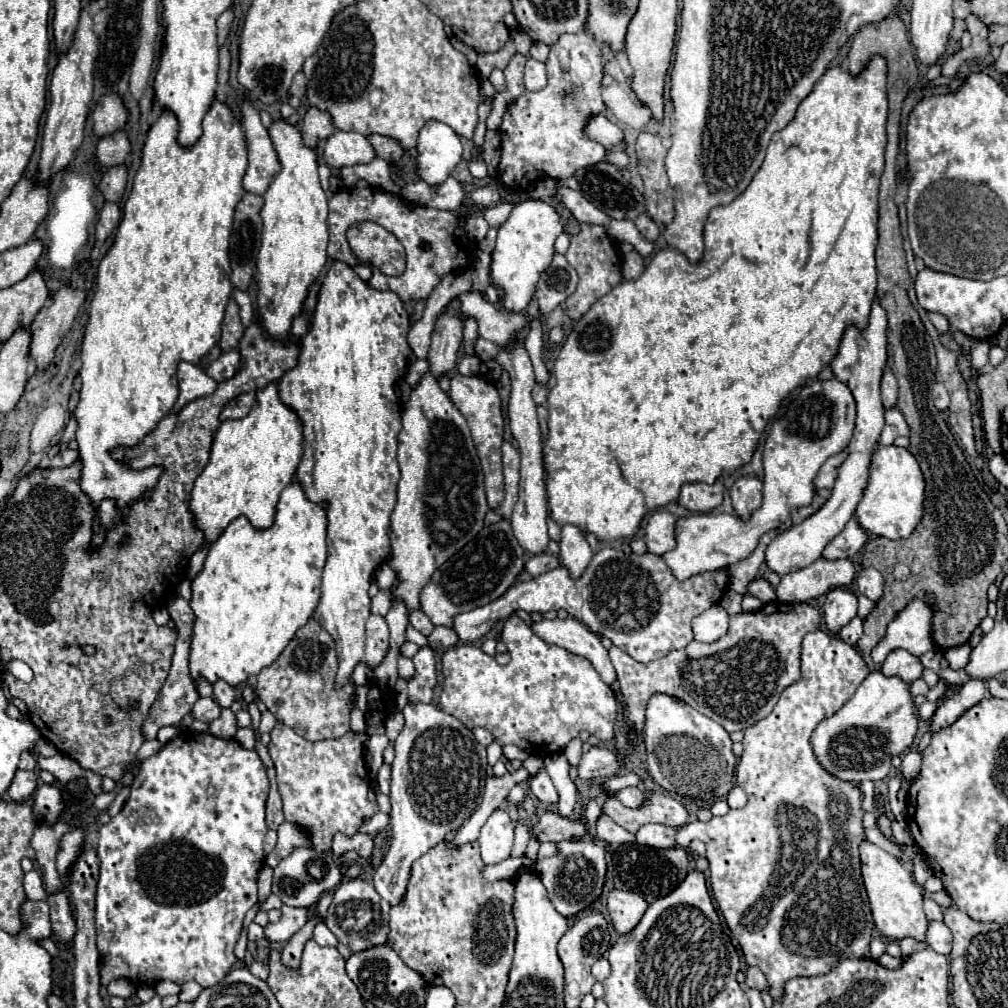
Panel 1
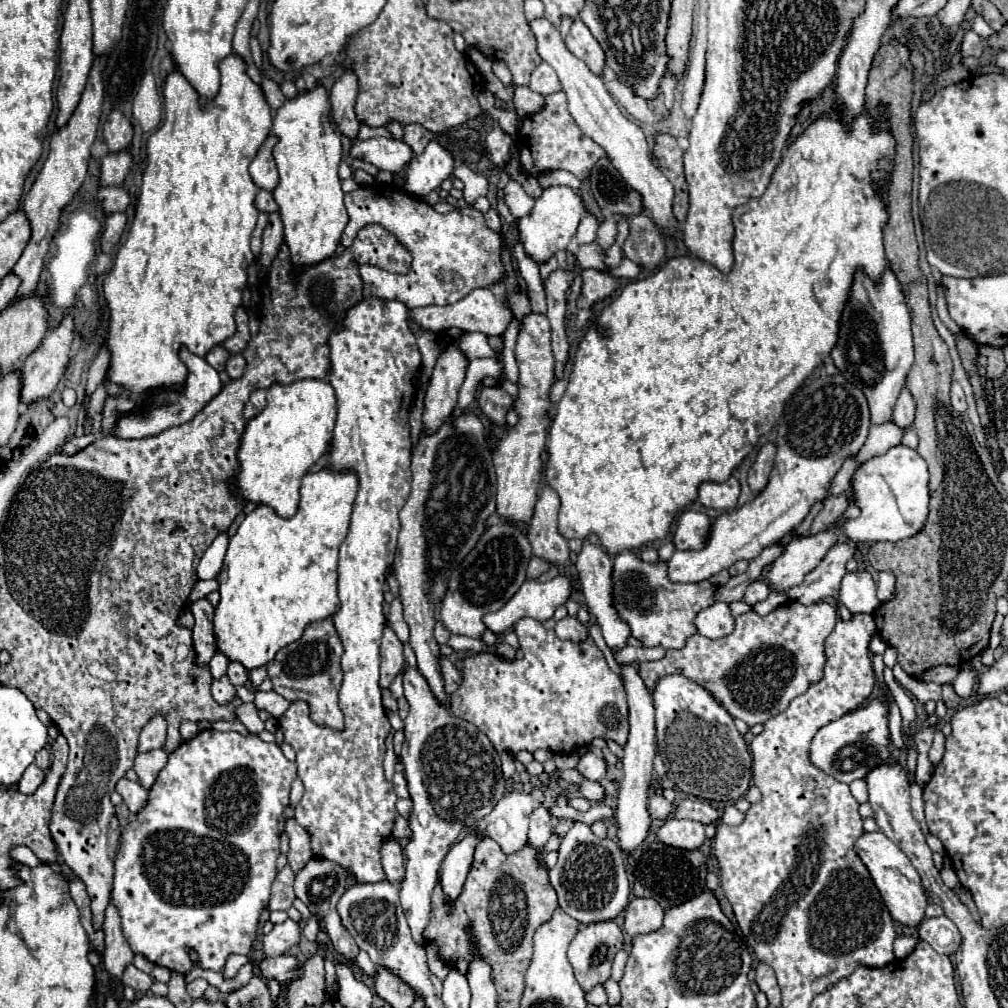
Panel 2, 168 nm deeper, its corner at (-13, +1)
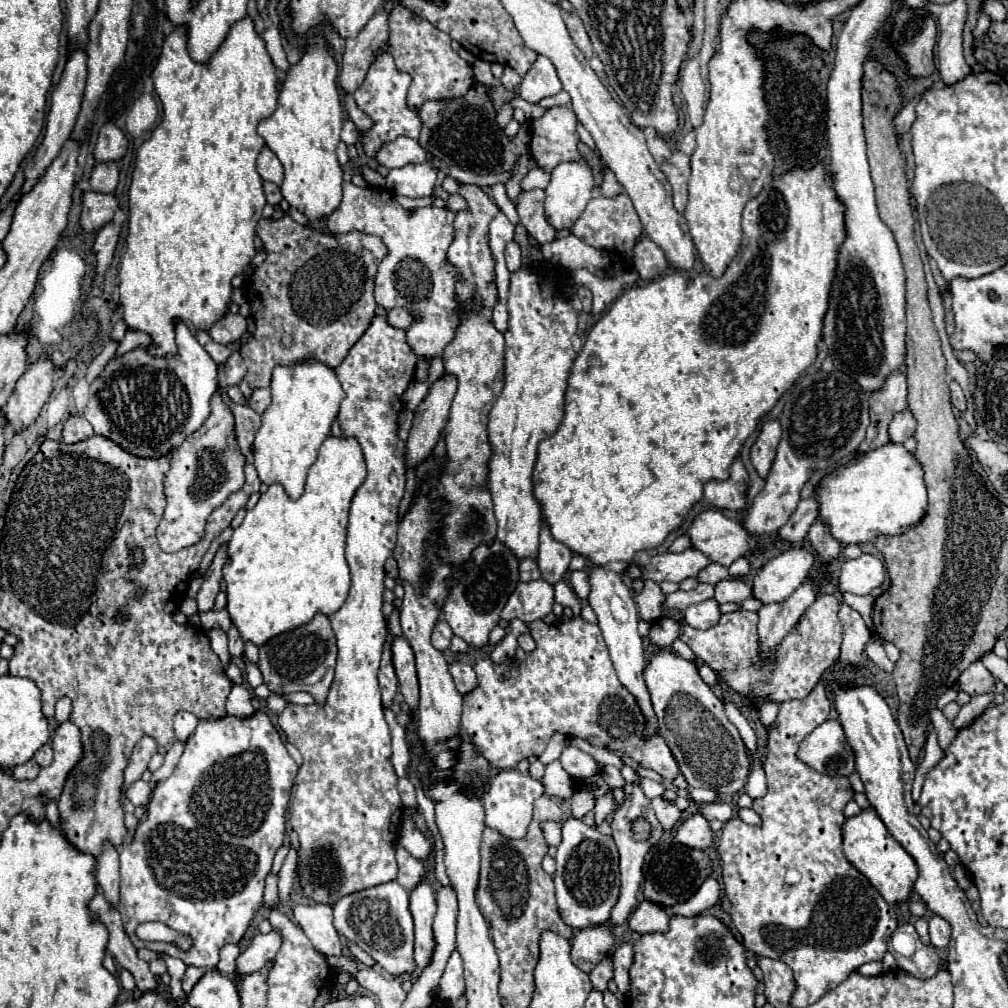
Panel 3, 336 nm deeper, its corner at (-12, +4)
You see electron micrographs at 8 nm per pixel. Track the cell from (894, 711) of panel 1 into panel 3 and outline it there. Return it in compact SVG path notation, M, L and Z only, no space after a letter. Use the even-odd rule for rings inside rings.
M837 720L819 724L799 746L797 758L813 770L829 776L849 776L855 770L853 752Z

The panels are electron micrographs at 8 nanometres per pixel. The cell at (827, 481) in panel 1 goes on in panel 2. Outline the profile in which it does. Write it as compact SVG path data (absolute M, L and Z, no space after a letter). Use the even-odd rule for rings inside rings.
M886 423L886 425L872 425L866 443L862 445L862 449L858 453L854 453L854 461L856 467L864 465L868 459L886 453L890 447L896 447L902 441L902 435L906 431L914 429L910 427L898 427L896 423Z

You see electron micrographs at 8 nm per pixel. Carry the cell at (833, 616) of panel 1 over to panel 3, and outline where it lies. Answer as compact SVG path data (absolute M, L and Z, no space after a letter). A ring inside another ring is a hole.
M861 554L855 560L845 560L839 574L839 590L857 596L869 594L885 580L885 564L873 554Z

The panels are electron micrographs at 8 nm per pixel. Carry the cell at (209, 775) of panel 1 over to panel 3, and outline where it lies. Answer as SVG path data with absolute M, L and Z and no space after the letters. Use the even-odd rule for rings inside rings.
M257 710L247 718L237 718L237 716L223 716L223 718L201 718L199 726L195 730L195 734L185 742L185 750L183 756L175 768L175 772L157 786L153 800L149 804L149 818L137 826L137 832L133 836L133 840L129 844L121 844L119 856L121 856L121 902L119 902L119 910L123 916L123 924L125 924L125 932L131 938L131 942L135 944L135 948L151 948L157 952L165 952L171 956L181 958L185 964L193 964L197 968L203 970L213 970L219 962L219 948L223 944L237 944L243 934L247 932L253 914L261 908L263 904L263 888L265 888L265 878L271 870L273 864L273 856L275 852L283 846L285 842L285 832L287 832L287 806L289 806L289 794L291 794L291 786L293 780L297 776L297 764L295 760L289 756L279 732L275 730L273 722L269 720L267 712ZM143 922L163 922L169 928L189 936L193 940L191 950L181 950L177 944L173 942L143 942L135 936L135 928Z

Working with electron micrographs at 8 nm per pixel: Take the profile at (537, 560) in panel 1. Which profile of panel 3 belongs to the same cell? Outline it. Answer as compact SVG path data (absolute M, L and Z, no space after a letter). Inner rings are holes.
M531 558L521 560L521 564L519 564L519 580L521 582L531 582L531 580L539 580L539 578L541 578L541 572L539 572L537 562L531 560Z

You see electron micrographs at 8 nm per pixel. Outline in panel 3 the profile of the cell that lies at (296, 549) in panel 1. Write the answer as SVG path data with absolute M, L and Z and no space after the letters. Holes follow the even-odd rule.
M329 434L319 448L317 462L309 470L305 492L297 500L291 500L281 484L271 484L269 490L261 494L255 508L247 510L243 524L235 528L229 540L229 562L223 570L227 582L227 608L243 640L261 646L285 630L307 624L319 612L329 616L343 606L351 586L349 564L345 560L347 514L353 494L365 482L365 476L365 458L357 440Z

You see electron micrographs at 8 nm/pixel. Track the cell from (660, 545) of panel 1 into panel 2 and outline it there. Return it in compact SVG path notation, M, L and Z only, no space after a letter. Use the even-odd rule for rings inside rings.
M682 511L676 521L674 545L676 549L700 549L710 527L710 517L698 511Z

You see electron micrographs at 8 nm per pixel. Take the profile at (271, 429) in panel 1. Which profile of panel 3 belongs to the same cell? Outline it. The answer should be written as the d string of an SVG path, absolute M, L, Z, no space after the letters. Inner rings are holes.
M303 360L293 366L275 366L271 394L273 402L265 410L263 424L255 436L255 466L261 482L281 482L291 498L299 498L307 470L317 460L317 452L331 432L345 392L333 368L317 360Z

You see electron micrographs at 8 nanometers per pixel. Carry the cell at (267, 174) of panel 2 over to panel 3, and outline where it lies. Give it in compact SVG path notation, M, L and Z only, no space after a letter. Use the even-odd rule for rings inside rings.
M265 146L257 158L257 172L263 180L269 180L273 184L281 184L283 182L283 166L279 162L279 158Z

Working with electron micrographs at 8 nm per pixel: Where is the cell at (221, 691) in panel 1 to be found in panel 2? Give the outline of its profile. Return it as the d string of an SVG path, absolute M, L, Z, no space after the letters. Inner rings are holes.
M230 663L228 665L228 679L234 687L242 687L248 681L248 671L242 669L242 665L238 665L238 663Z

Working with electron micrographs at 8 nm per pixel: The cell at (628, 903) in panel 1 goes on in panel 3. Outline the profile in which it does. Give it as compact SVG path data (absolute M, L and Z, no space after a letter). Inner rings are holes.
M645 900L629 916L629 926L631 926L631 930L635 930L639 934L665 932L665 930L669 930L669 914L665 908Z

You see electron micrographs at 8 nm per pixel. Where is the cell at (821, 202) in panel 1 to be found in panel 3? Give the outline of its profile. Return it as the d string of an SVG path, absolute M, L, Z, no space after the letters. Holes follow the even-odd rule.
M823 164L811 170L793 170L781 178L773 178L743 210L743 244L739 254L727 266L721 278L709 274L695 274L691 278L681 272L669 272L655 278L647 286L629 288L617 298L607 314L591 328L583 350L573 362L569 386L565 394L565 416L559 430L539 444L539 456L533 470L533 496L541 504L543 520L551 530L551 536L565 544L571 552L585 556L595 566L605 566L613 560L631 562L641 550L657 548L665 542L667 534L677 530L695 502L703 498L703 484L709 480L727 480L729 466L739 454L745 438L755 432L761 416L765 416L779 396L791 388L791 384L803 374L817 358L817 340L823 330L823 316L829 306L829 286L833 282L833 270L837 268L837 246L845 240L845 206L835 196L831 176Z

